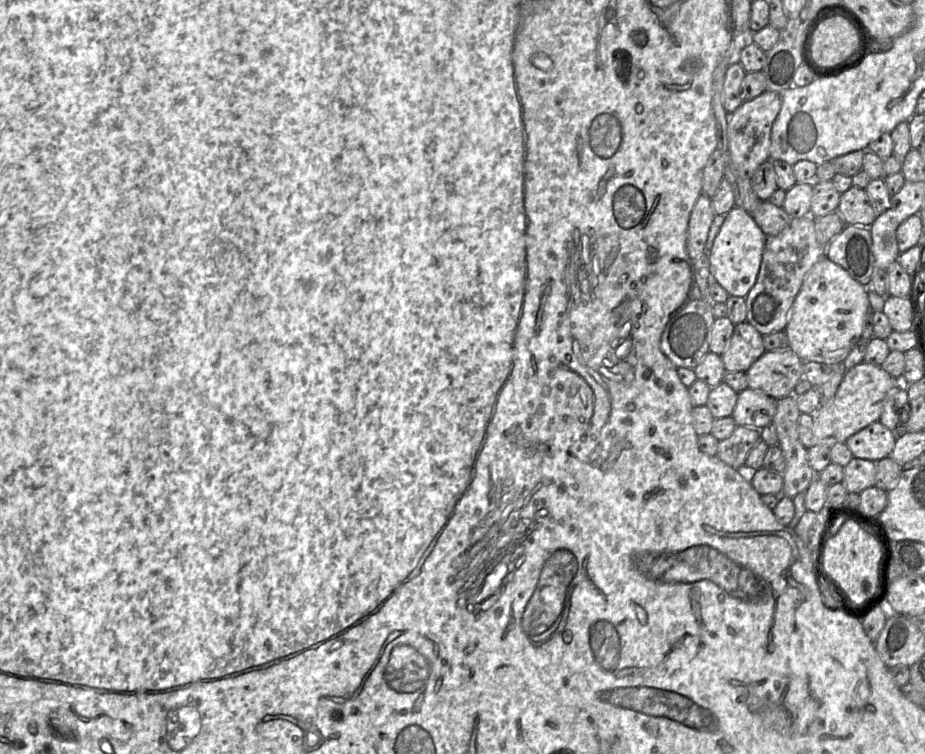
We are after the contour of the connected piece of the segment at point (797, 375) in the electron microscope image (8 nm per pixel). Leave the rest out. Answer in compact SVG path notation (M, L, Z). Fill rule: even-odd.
M789 348L766 350L750 366L747 378L750 388L760 390L775 399L791 396L796 384L803 378L803 360Z

